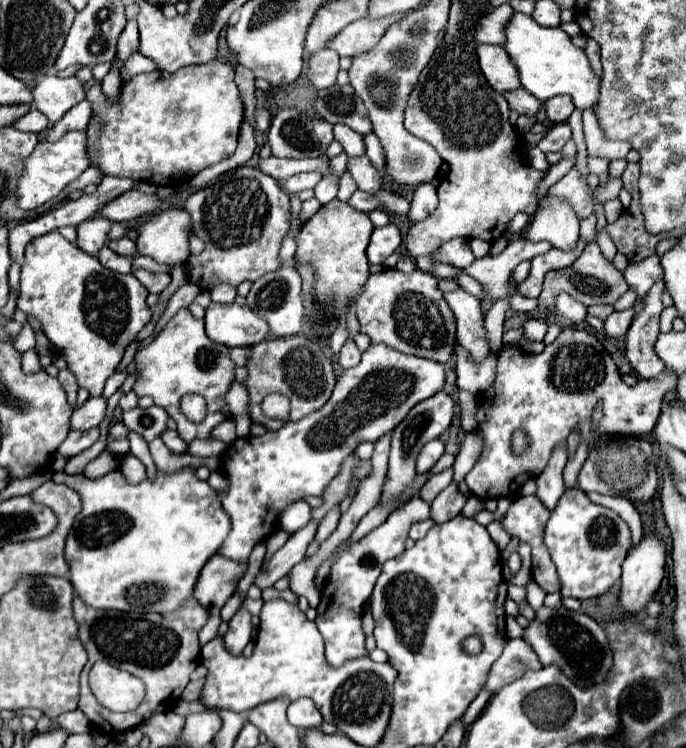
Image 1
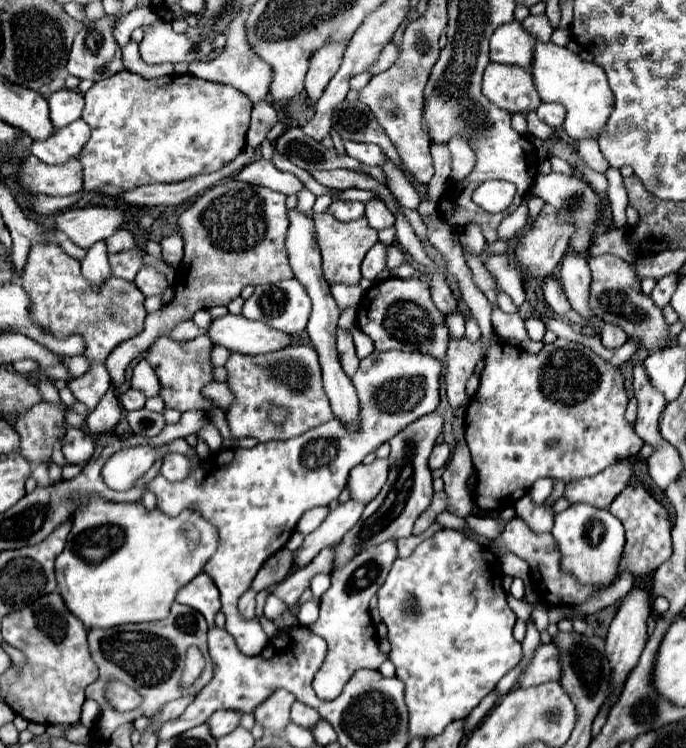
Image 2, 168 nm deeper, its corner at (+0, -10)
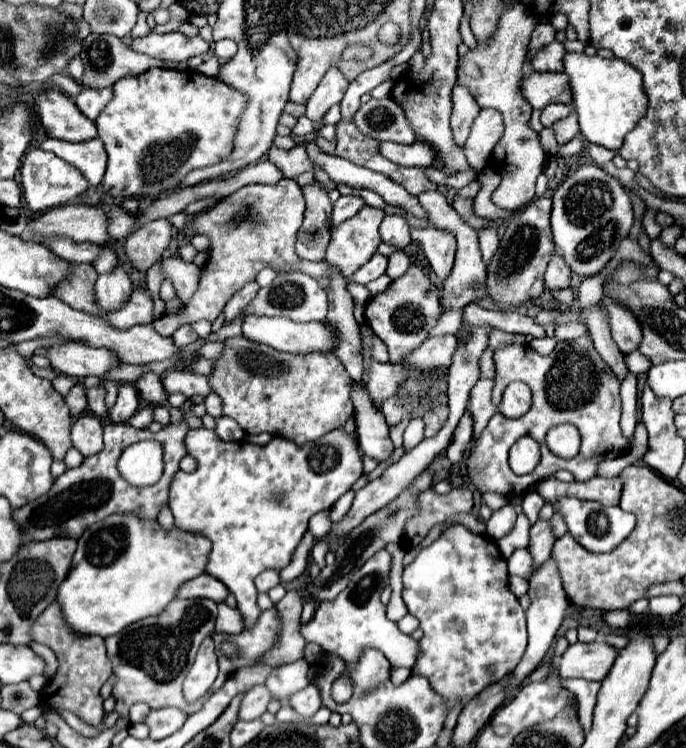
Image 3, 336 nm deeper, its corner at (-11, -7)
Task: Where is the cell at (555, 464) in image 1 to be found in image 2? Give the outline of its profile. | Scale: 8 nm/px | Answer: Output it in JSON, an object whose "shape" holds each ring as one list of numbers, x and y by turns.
{"shape":[[524,495,516,505,516,515,526,521,534,533,548,533,554,523,554,513,546,505,534,505,530,495]]}

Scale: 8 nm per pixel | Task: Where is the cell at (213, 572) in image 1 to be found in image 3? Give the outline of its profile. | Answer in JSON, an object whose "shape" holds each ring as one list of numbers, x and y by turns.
{"shape":[[201,574,195,580,189,580,187,584,183,584,177,592,179,598,209,598,217,604,225,602,229,596,229,590,215,578,209,574]]}

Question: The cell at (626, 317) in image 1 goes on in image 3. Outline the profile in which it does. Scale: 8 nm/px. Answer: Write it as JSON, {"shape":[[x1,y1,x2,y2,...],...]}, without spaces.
{"shape":[[607,302,605,310,609,314,611,334,619,346,619,350,623,354,637,350,639,340,641,340,641,328,639,328,639,322,635,320,635,316,631,316,631,312,627,312,623,306,619,306,615,302]]}

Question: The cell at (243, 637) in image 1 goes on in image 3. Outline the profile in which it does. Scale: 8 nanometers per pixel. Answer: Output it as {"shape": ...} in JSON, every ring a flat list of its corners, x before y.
{"shape":[[267,570,267,572,261,572,257,578,255,578,255,588,259,594,265,594,269,592,271,588,275,588,279,584,279,574,277,570]]}

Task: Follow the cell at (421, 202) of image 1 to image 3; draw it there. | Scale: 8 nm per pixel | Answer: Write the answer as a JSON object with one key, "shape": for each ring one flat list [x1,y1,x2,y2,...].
{"shape":[[453,88,453,114,451,114,451,130,453,130,453,140,457,146,463,148,467,136,469,136,469,126,479,114,479,106,475,104,473,96,467,92,467,88]]}

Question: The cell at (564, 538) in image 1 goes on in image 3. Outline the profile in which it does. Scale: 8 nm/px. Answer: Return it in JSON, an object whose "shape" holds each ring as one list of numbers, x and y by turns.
{"shape":[[563,498,563,500,557,500,553,508,561,510,565,524,569,528,569,534,587,552,593,552,593,554,613,552,635,528,635,516,629,512,623,512,619,506,603,506,599,502,585,502,579,498]]}

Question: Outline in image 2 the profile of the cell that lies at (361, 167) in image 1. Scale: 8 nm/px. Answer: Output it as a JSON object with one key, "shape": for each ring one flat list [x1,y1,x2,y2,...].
{"shape":[[374,199,374,201,366,203,366,219,368,219,370,227,376,229,376,231,392,227,394,221,396,221,394,215,388,211,388,207,380,199]]}

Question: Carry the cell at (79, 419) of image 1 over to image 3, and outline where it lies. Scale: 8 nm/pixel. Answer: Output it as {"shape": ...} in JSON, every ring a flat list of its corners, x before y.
{"shape":[[121,384,119,394,117,394,117,402,109,410,109,420,111,422,127,422,137,412,139,406,141,406,141,400,139,400,139,394,135,392,135,386]]}

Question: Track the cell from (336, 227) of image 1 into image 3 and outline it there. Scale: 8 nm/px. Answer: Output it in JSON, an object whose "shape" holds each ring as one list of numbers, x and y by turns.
{"shape":[[363,206,351,220,331,226,331,242,325,260,339,268,343,276,353,276,383,242,379,236,379,224,385,212,379,208]]}

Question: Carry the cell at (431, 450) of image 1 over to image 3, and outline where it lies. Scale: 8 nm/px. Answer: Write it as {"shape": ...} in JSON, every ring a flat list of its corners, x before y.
{"shape":[[465,412,463,418,459,420,455,432,453,432,453,440,449,444,449,448,445,450,447,458,451,460,451,464,457,464,461,462,465,450,469,448,469,442,471,442,471,428,473,428,473,420,471,420,471,414]]}

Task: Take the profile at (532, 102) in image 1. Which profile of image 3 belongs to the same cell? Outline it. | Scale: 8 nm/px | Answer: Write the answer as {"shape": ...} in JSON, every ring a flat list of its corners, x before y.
{"shape":[[571,112,571,116,555,122,555,124,551,126,551,130,555,132,555,138,557,138,559,146,563,146,565,142,569,142,569,140,579,132,579,124,577,124,577,120,575,120,575,112]]}

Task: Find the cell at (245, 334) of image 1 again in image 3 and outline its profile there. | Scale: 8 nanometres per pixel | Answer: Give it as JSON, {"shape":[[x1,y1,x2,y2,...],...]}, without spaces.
{"shape":[[249,316,243,320,243,336,257,344,267,344,281,352,307,354,307,352,331,352,335,346,335,334,323,322,293,322,287,318]]}

